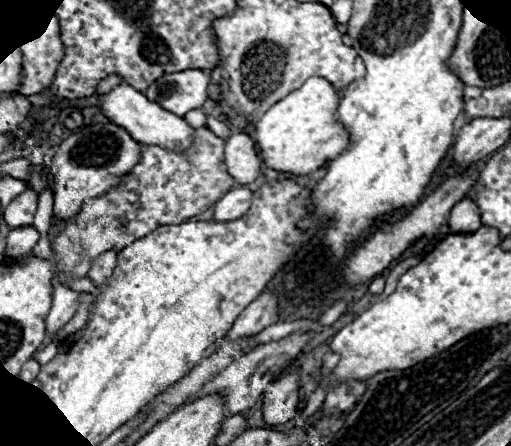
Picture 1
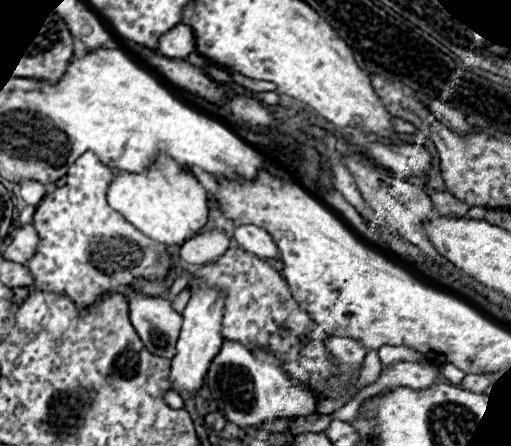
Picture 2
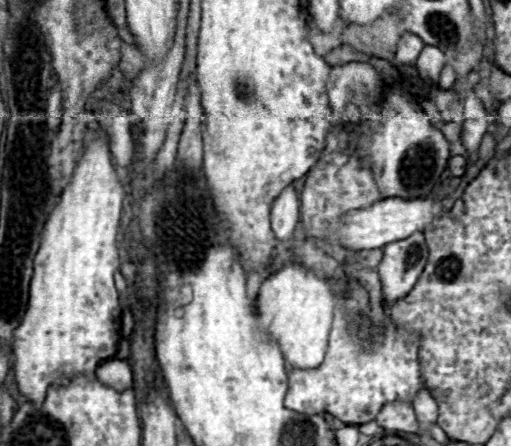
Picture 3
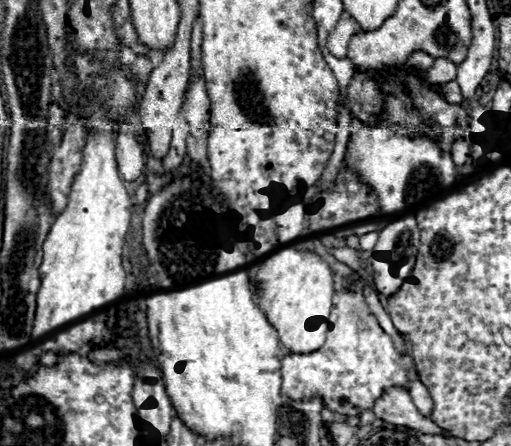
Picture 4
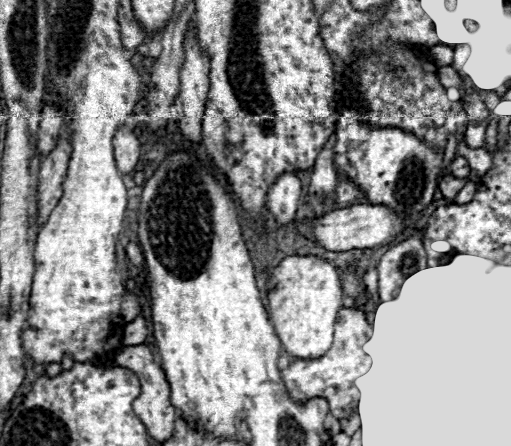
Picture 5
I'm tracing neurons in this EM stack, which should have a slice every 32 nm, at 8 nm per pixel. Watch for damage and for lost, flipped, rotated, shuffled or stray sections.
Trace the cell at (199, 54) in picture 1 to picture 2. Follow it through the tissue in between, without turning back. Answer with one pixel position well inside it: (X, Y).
(73, 391)

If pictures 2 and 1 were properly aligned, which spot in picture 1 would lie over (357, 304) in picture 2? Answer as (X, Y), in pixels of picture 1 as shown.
(139, 283)

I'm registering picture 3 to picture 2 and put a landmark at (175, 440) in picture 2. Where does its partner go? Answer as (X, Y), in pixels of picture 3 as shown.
(492, 190)

